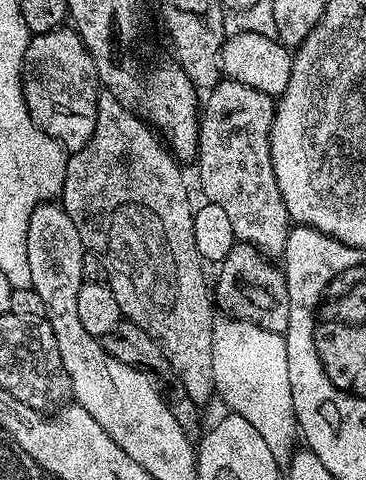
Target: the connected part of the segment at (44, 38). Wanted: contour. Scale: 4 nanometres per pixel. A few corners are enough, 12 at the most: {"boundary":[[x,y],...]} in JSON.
{"boundary":[[73,26],[31,38],[32,121],[67,152],[96,129],[96,65]]}

